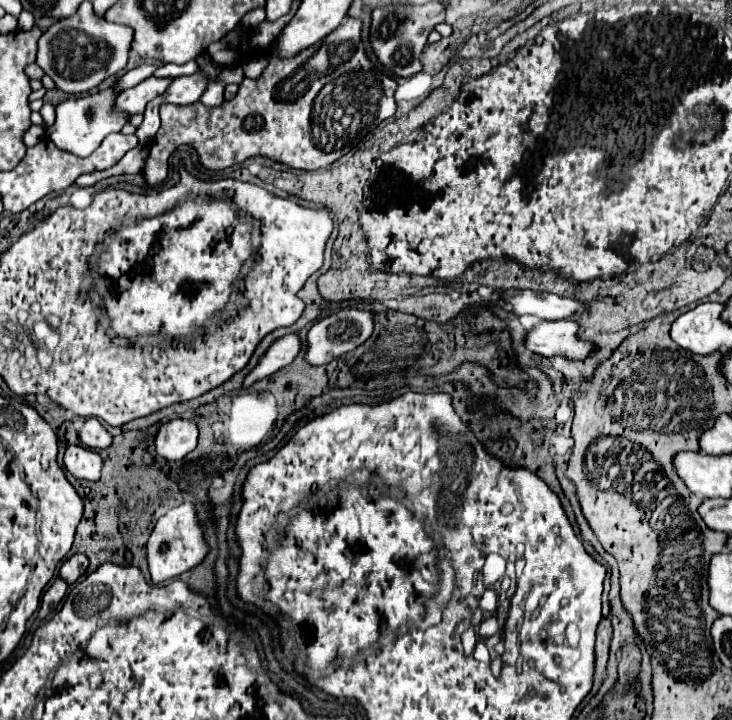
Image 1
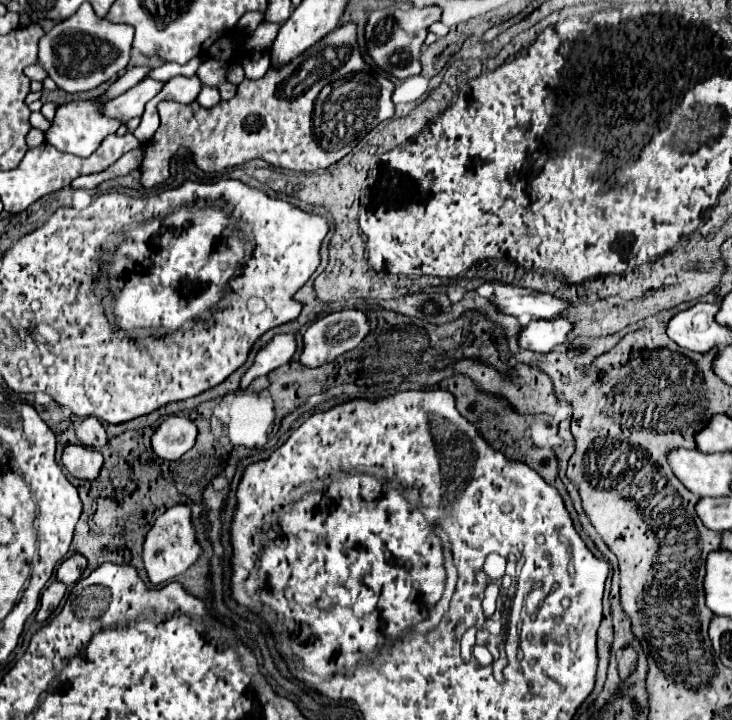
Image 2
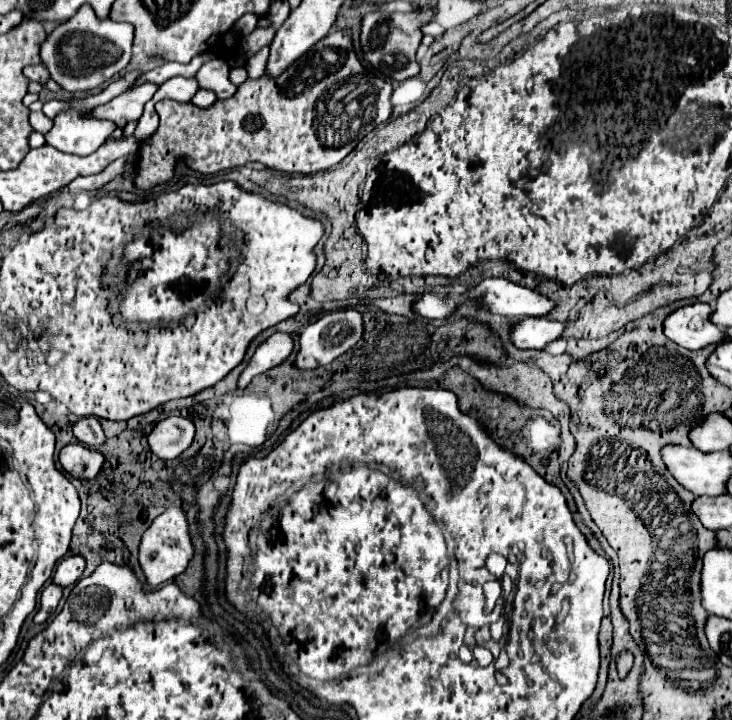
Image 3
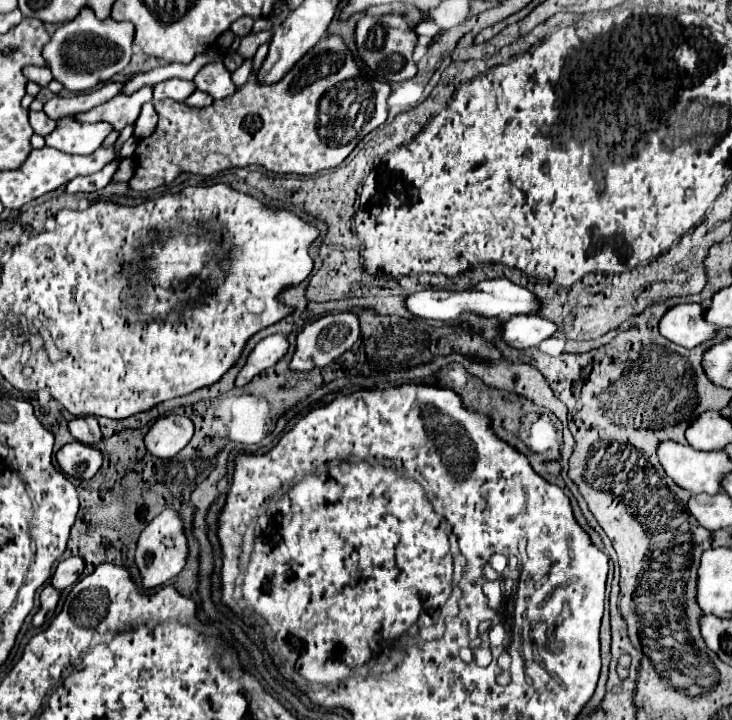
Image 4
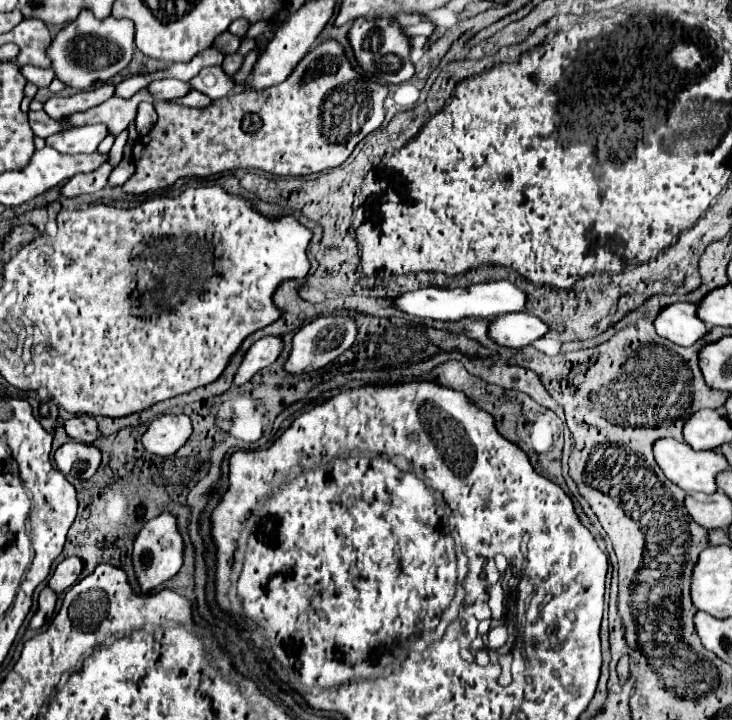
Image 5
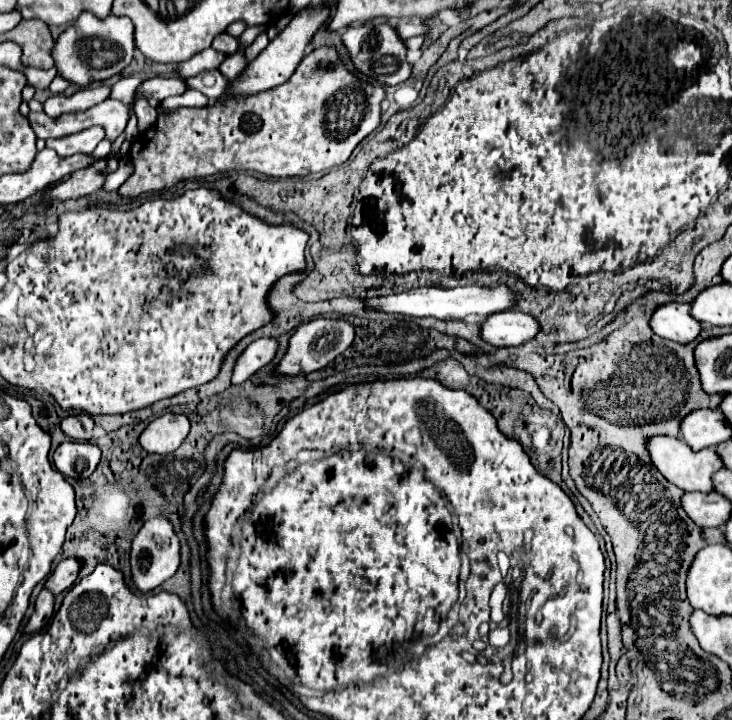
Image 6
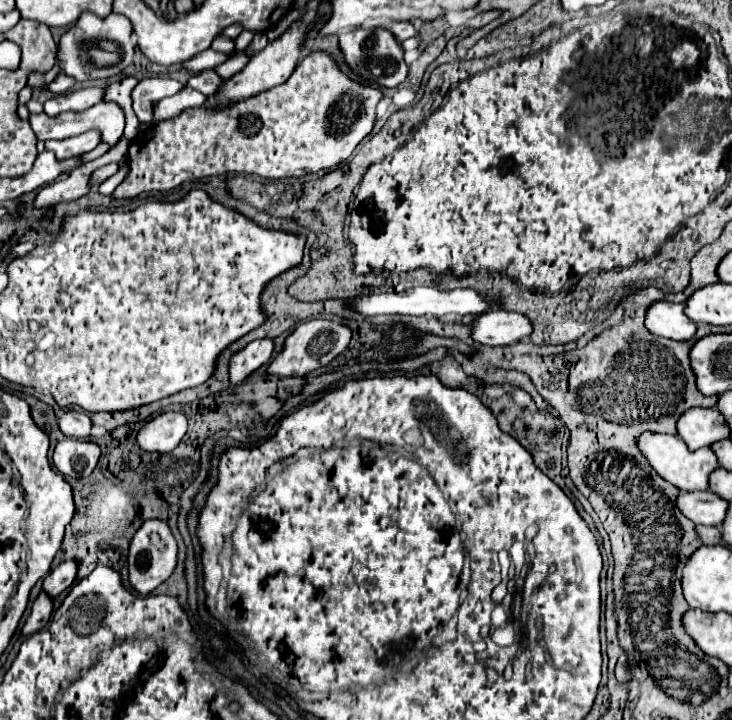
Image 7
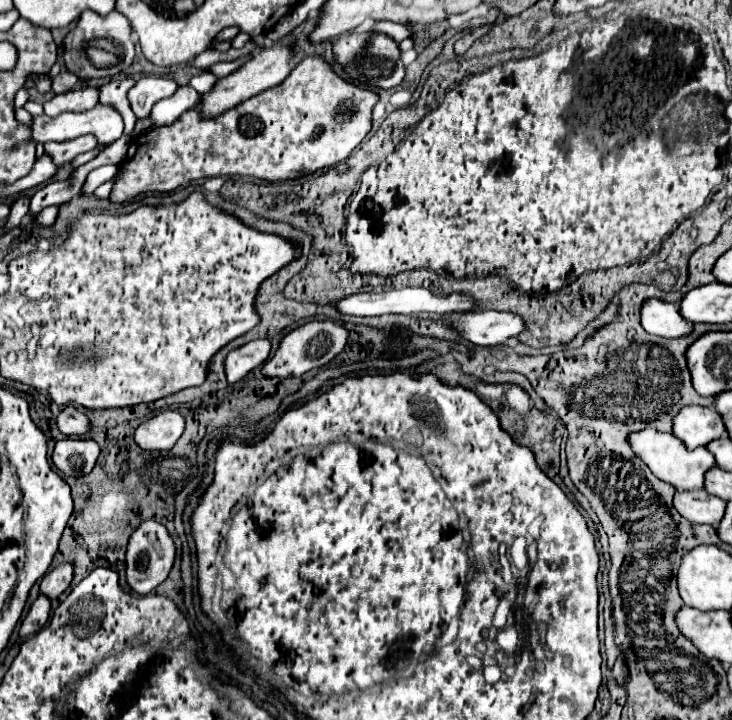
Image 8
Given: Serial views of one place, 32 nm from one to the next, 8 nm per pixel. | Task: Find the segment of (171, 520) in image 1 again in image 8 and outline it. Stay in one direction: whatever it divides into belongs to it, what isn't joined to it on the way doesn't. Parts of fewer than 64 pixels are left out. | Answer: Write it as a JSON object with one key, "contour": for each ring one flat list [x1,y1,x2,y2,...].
{"contour":[[154,520,142,522,130,536,128,548,126,548,126,582,136,594,150,594,160,582,166,580,172,564,174,564,174,542,166,530,164,524,158,524]]}

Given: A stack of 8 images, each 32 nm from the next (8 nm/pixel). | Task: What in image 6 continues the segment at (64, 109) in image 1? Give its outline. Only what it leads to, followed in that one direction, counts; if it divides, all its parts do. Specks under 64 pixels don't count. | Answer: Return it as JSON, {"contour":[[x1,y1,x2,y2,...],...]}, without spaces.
{"contour":[[92,126,86,132,78,132,64,138,52,138,46,142,46,146,54,148,56,154,62,158,62,156,72,156,72,154,90,154,102,138,104,138,104,130]]}

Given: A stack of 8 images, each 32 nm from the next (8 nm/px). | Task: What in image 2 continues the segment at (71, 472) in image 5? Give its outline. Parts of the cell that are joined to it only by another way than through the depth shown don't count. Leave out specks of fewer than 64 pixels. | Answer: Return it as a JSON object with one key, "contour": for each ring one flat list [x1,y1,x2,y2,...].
{"contour":[[70,444,62,452,62,464,74,478,94,480,100,474,102,462,104,458,100,452,86,448,82,444]]}

